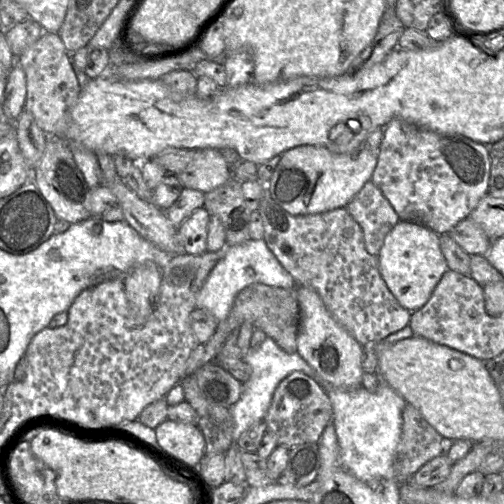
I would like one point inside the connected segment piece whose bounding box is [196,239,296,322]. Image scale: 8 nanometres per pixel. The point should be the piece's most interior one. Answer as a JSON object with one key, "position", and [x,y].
{"position":[252,261]}

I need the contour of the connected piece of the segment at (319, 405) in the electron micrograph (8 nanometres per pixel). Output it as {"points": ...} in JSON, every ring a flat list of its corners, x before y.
{"points":[[295,371,276,387,264,422,266,431,276,435,277,445,291,449,304,443,317,443,332,417,333,407,321,384,303,372]]}

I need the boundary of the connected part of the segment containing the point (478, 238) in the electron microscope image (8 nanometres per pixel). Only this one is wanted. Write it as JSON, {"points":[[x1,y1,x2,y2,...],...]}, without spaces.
{"points":[[469,217,460,221,447,235,469,255,484,255,492,243,483,229]]}

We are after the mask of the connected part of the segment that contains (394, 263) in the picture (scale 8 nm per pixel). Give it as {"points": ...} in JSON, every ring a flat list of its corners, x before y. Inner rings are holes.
{"points":[[400,220,386,235,377,255,379,271,389,291,410,312,427,303,441,277,449,270,440,249,439,237,420,223]]}

